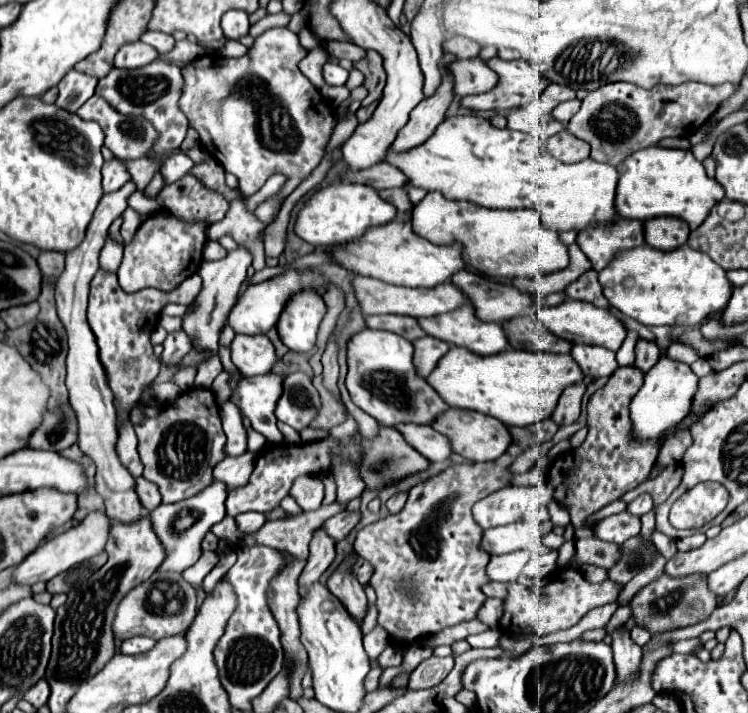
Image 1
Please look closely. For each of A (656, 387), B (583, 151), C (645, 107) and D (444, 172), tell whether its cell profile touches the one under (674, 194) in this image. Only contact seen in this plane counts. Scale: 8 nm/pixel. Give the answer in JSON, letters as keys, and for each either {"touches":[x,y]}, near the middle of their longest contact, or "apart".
{"A":"apart","B":"apart","C":{"touches":[635,151]},"D":{"touches":[615,191]}}

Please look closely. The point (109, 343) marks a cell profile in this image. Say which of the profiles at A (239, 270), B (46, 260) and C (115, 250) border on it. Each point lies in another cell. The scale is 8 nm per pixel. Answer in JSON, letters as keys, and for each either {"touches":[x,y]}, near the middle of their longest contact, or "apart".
{"A":{"touches":[200,286]},"B":"apart","C":{"touches":[106,271]}}

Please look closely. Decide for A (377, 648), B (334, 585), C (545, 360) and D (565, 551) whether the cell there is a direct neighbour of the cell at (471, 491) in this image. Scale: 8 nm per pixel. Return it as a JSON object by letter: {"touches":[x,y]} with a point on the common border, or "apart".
{"A":{"touches":[385,631]},"B":{"touches":[356,552]},"C":{"touches":[519,426]},"D":"apart"}

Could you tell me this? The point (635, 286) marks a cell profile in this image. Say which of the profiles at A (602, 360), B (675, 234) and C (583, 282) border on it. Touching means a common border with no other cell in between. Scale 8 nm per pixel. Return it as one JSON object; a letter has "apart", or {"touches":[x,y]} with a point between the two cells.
{"A":"apart","B":{"touches":[663,250]},"C":{"touches":[602,291]}}

